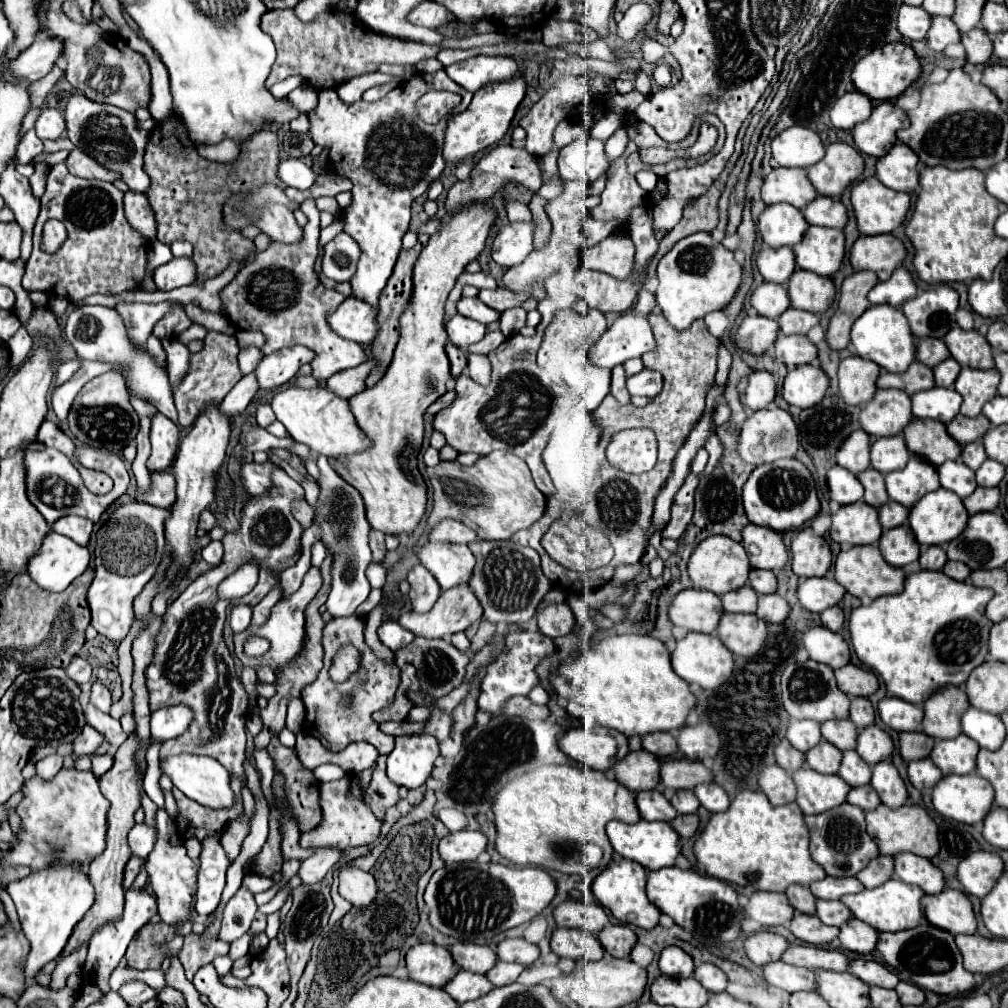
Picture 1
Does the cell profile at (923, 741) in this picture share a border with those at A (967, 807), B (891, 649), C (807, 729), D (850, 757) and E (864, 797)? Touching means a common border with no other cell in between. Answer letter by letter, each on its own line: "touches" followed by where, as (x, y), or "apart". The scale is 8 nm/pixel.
A: apart
B: apart
C: apart
D: apart
E: apart

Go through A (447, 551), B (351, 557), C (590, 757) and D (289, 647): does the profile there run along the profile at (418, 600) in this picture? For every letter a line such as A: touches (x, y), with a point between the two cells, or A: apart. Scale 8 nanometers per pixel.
A: touches (433, 576)
B: apart
C: apart
D: apart

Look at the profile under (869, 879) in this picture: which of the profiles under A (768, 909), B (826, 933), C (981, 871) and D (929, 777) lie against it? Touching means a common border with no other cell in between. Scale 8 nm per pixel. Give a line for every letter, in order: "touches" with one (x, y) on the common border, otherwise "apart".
A: apart
B: apart
C: apart
D: apart

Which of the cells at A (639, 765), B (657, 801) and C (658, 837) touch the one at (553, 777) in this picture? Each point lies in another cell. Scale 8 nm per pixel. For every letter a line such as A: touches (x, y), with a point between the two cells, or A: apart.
A: touches (626, 787)
B: touches (637, 806)
C: touches (617, 820)

